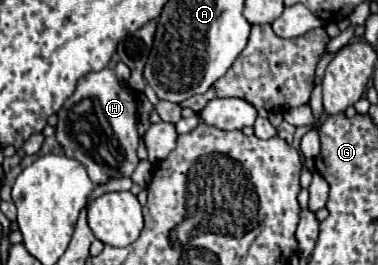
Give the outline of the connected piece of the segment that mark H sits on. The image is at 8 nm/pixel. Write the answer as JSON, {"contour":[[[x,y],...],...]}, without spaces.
{"contour":[[[112,69],[90,73],[78,81],[74,95],[58,111],[56,139],[64,147],[66,157],[80,161],[92,183],[130,177],[138,165],[138,105],[128,87],[122,87]]]}

